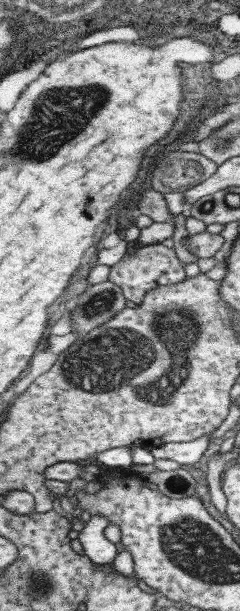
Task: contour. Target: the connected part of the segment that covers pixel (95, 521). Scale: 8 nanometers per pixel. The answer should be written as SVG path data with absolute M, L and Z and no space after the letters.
M92 515L83 527L76 531L84 555L93 564L109 564L116 555L114 544L104 538L103 529L108 520L103 515Z

